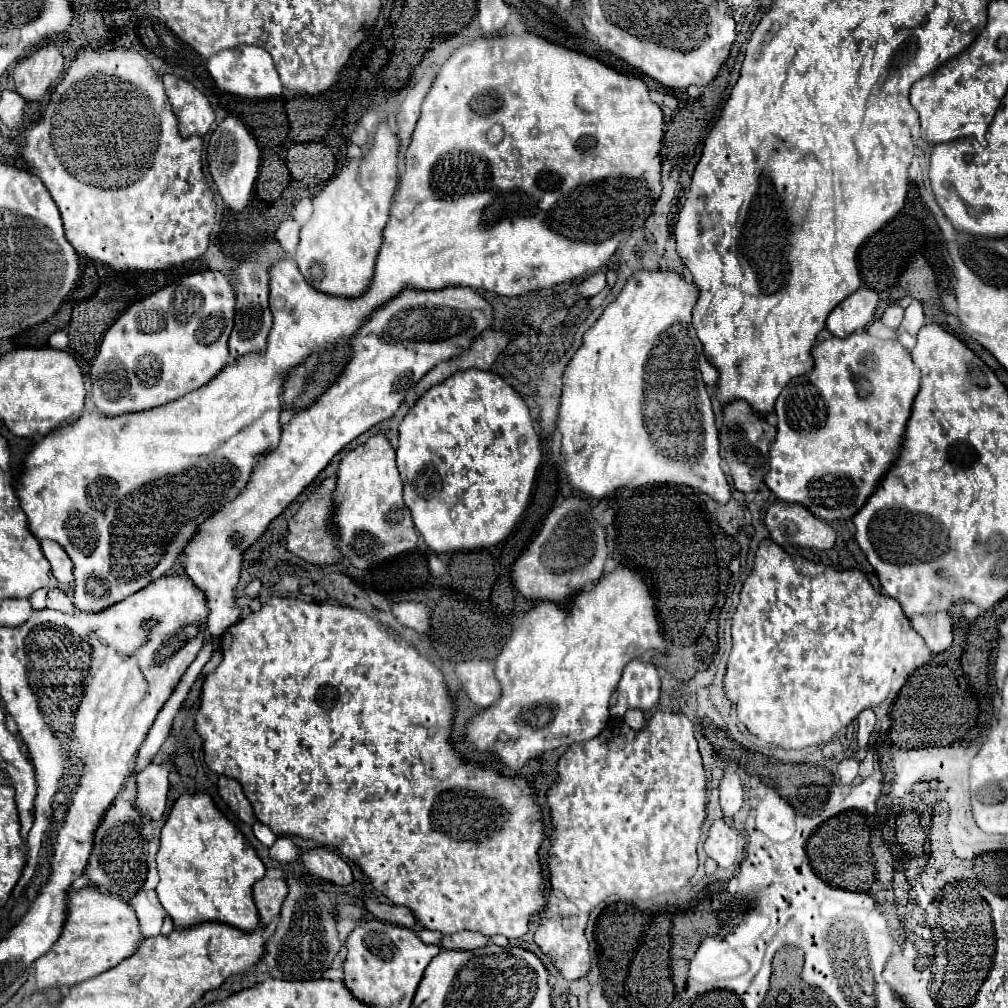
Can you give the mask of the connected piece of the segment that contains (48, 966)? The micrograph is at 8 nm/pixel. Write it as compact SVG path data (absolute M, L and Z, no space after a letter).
M94 885L70 891L68 919L62 929L62 935L54 943L54 947L34 963L38 987L72 987L76 983L92 979L136 953L140 941L142 933L138 917L124 899Z

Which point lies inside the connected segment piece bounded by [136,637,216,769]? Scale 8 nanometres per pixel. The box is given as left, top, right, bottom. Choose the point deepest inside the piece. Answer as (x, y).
(162, 726)

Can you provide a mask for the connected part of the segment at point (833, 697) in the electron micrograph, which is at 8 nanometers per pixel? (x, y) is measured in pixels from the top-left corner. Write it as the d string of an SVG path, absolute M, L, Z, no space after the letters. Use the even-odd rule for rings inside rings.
M770 539L760 543L752 575L742 587L740 605L732 619L732 641L724 691L752 735L784 749L828 743L836 735L832 727L840 731L860 711L880 705L889 694L898 694L914 669L928 663L932 655L924 639L912 629L900 603L876 593L862 571L840 571L832 565L794 559Z

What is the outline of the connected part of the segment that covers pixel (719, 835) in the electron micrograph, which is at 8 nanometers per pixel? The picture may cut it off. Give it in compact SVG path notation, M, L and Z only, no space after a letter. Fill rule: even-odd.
M722 819L714 823L714 829L708 831L704 841L704 851L712 857L720 867L730 867L736 863L736 847L738 847L738 833L726 825Z

